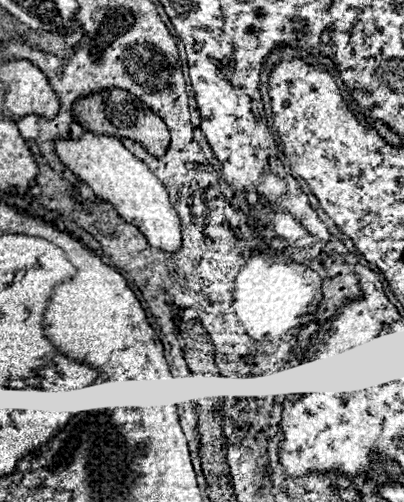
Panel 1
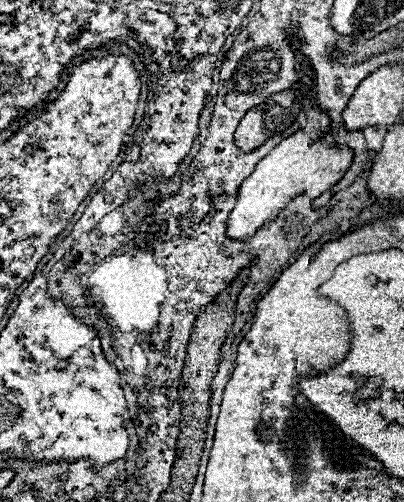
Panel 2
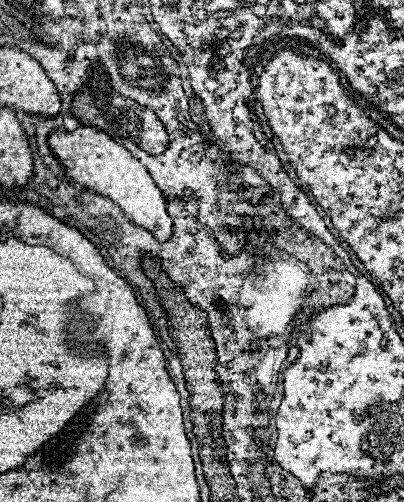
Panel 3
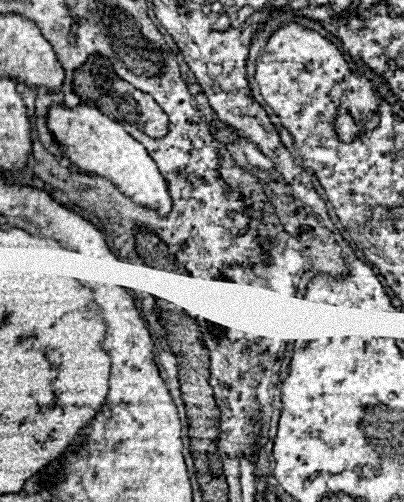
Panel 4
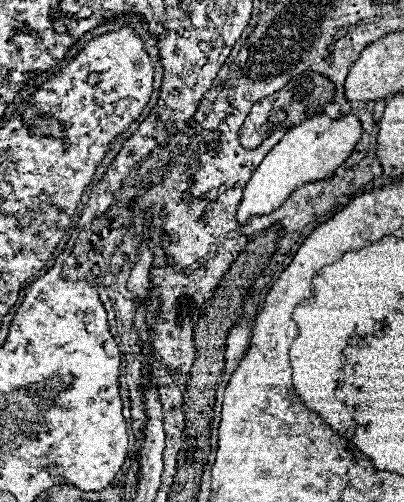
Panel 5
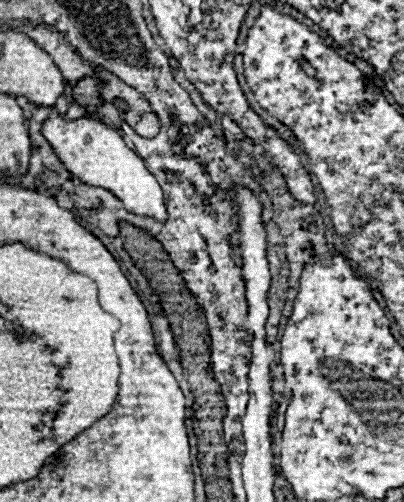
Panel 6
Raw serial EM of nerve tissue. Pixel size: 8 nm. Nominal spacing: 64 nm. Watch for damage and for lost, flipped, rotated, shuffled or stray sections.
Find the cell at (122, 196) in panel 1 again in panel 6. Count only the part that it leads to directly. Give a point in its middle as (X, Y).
(95, 153)

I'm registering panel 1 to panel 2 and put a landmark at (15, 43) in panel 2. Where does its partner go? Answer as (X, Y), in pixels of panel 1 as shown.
(387, 35)

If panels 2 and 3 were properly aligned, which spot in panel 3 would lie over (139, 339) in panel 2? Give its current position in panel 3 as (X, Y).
(264, 347)

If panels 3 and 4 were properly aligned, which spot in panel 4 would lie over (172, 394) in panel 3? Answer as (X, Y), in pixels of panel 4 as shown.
(170, 409)

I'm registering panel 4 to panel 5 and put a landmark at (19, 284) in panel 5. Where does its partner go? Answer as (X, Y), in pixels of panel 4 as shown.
(385, 274)

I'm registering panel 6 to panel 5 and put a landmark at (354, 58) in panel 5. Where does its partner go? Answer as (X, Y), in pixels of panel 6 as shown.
(53, 66)

